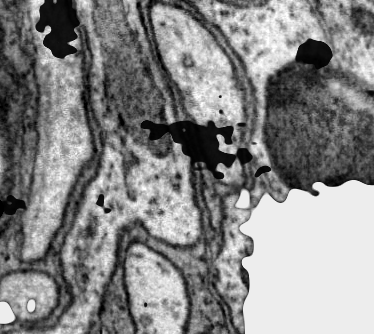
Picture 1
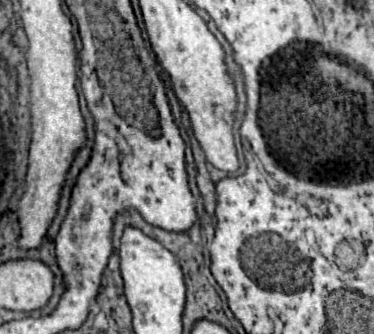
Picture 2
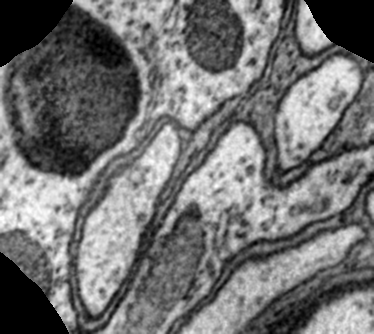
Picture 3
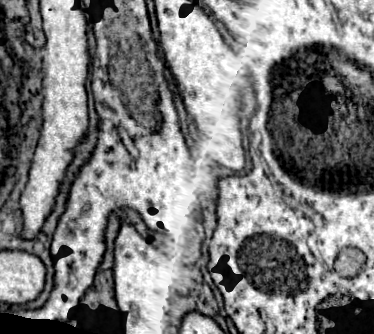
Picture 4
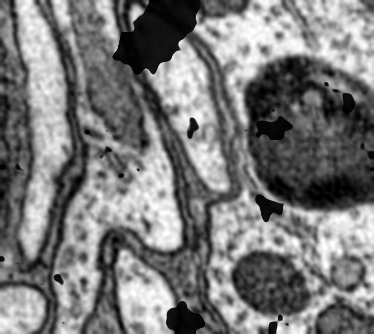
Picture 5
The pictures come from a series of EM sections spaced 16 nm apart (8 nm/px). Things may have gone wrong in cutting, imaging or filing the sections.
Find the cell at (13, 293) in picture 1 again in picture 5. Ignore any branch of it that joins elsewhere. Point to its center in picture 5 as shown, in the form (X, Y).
(16, 311)

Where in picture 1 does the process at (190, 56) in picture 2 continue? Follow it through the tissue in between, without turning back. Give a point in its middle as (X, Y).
(199, 67)

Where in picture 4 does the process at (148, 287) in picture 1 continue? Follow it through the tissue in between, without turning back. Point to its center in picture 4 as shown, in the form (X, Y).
(146, 287)

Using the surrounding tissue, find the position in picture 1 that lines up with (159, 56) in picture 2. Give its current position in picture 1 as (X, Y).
(167, 69)

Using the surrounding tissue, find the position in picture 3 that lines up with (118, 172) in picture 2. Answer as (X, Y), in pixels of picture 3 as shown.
(247, 210)

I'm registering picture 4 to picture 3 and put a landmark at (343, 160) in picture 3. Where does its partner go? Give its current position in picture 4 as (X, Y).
(88, 276)

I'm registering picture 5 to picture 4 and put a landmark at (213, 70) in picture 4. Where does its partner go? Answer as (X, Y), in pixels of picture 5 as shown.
(193, 84)

